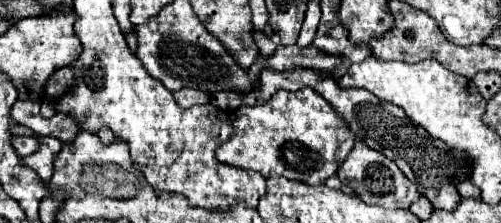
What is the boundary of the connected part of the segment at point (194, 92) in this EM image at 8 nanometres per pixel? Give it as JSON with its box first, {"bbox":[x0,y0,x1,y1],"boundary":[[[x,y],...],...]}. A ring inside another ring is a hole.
{"bbox":[174,87,210,107],"boundary":[[[184,87],[180,91],[174,93],[174,99],[180,107],[192,107],[192,105],[204,105],[204,103],[210,103],[210,95],[206,91],[200,91],[200,89],[190,89],[190,87]]]}

